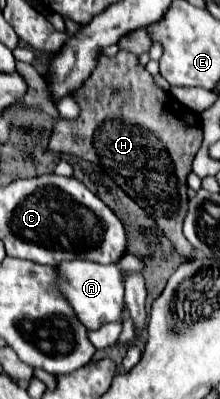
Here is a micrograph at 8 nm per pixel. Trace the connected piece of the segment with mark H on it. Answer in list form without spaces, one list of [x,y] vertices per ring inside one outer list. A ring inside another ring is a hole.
[[[120,50],[114,58],[98,56],[96,68],[90,78],[72,94],[80,106],[80,116],[74,122],[58,122],[52,128],[52,136],[48,142],[50,152],[58,154],[74,154],[86,162],[104,166],[106,174],[154,220],[158,230],[172,242],[174,250],[192,260],[194,248],[186,242],[182,234],[182,224],[188,212],[188,196],[186,196],[186,176],[192,172],[194,154],[202,144],[202,128],[198,128],[198,116],[184,104],[180,104],[172,94],[158,90],[152,82],[148,70],[140,64],[138,56],[126,50]]]

